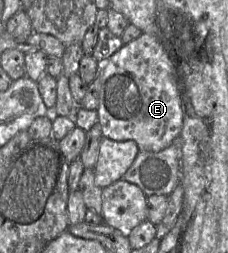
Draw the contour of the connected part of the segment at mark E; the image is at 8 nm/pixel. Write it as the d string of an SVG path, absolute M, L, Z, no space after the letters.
M142 33L102 63L99 71L99 106L96 111L104 138L132 140L138 145L139 151L159 152L179 140L184 121L179 83L175 67L156 37Z

